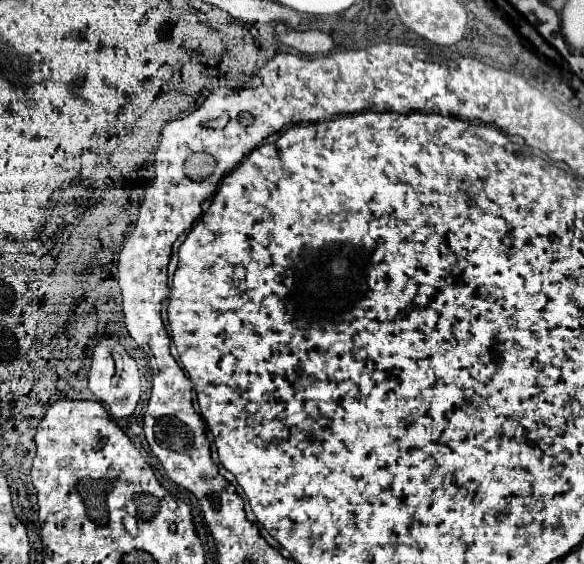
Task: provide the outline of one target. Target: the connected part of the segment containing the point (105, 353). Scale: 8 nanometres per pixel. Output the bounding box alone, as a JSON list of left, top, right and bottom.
[88,341,140,421]

